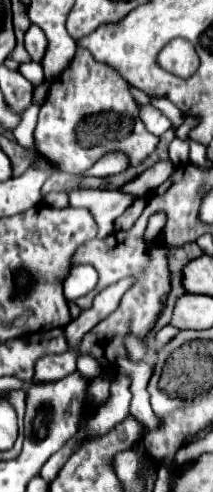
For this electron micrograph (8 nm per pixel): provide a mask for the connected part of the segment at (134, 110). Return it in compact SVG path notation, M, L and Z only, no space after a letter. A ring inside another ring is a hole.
M78 50L70 66L58 76L58 80L52 82L48 98L38 114L38 126L34 130L34 138L38 154L48 158L48 162L54 168L68 174L80 174L88 170L88 166L94 166L108 152L122 152L128 156L130 166L138 166L156 150L160 142L160 138L150 134L144 122L140 120L136 100L130 96L126 80L110 66L96 62L86 50Z

